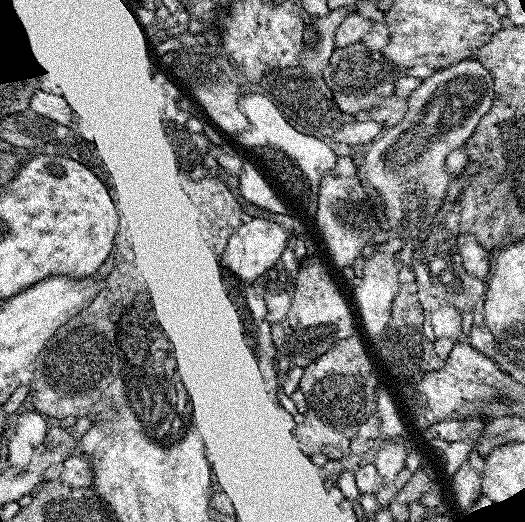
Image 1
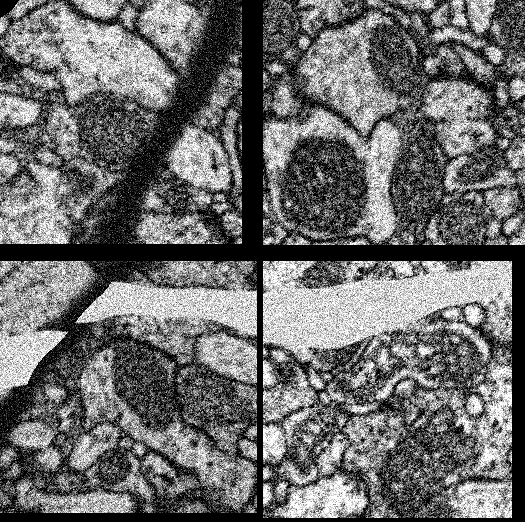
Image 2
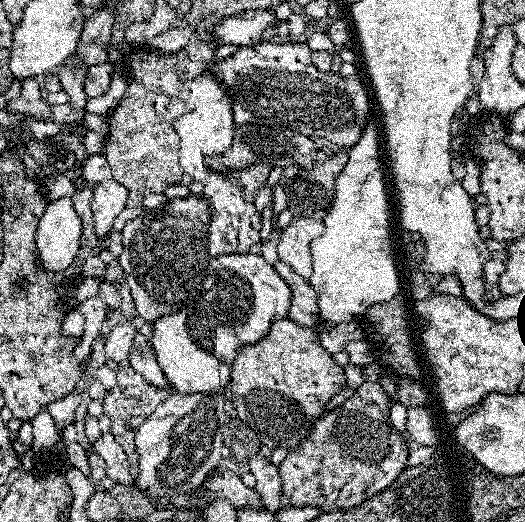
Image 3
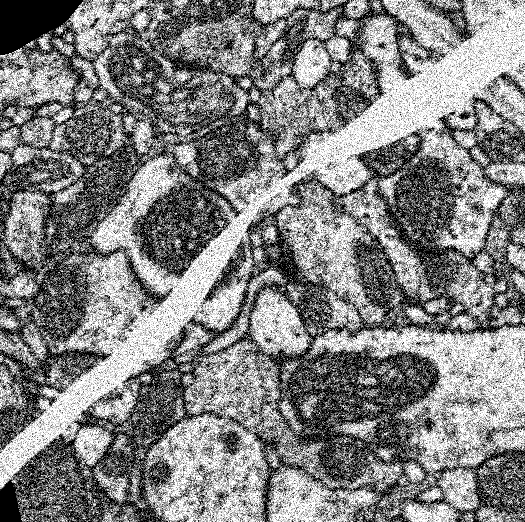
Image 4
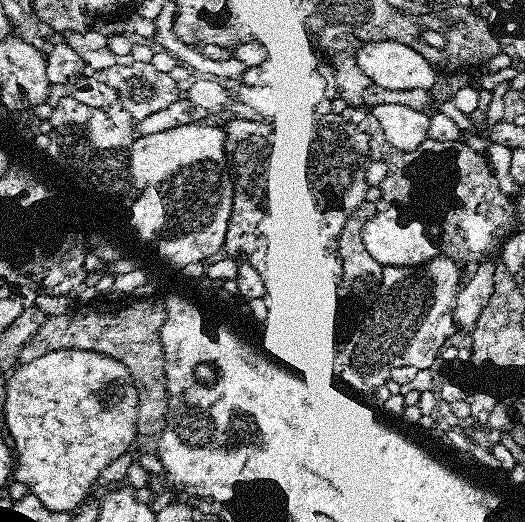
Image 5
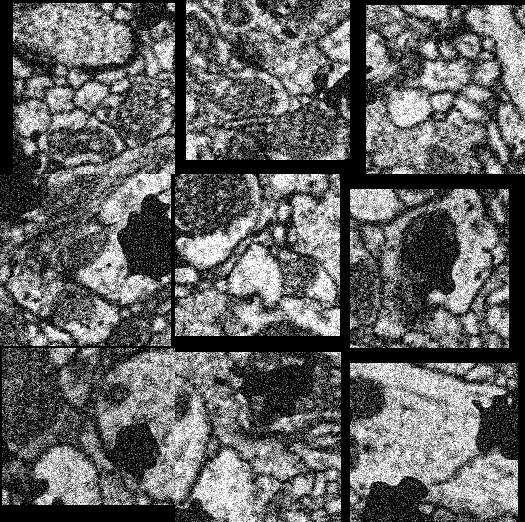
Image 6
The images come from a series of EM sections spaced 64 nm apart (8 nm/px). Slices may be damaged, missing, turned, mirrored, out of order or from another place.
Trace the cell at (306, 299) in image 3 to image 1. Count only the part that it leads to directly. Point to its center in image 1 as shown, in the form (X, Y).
(230, 161)

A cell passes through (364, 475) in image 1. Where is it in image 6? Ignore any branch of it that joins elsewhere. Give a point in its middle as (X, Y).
(503, 323)

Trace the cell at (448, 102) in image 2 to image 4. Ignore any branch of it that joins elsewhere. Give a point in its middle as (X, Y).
(24, 225)

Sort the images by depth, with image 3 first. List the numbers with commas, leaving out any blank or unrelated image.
3, 5, 6, 4, 2, 1

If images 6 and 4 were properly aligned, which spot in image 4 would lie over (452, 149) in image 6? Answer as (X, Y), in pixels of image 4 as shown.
(363, 93)

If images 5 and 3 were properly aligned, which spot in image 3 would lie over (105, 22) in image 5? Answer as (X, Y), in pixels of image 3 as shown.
(78, 461)

